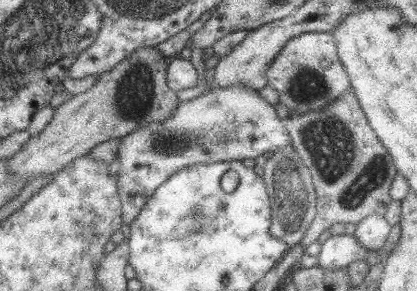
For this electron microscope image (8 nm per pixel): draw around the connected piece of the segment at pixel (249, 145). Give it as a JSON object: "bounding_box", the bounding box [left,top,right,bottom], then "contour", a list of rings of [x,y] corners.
{"bounding_box":[116,84,291,224],"contour":[[[234,84],[228,88],[212,88],[200,94],[198,98],[192,98],[188,102],[179,102],[178,108],[168,120],[140,124],[138,130],[120,139],[116,155],[116,158],[120,159],[116,182],[122,204],[123,223],[133,224],[148,198],[156,192],[156,188],[186,166],[256,158],[268,150],[276,152],[280,150],[280,147],[288,146],[288,144],[291,144],[291,138],[282,118],[276,112],[275,105],[268,103],[260,96],[260,91],[250,86]]]}

